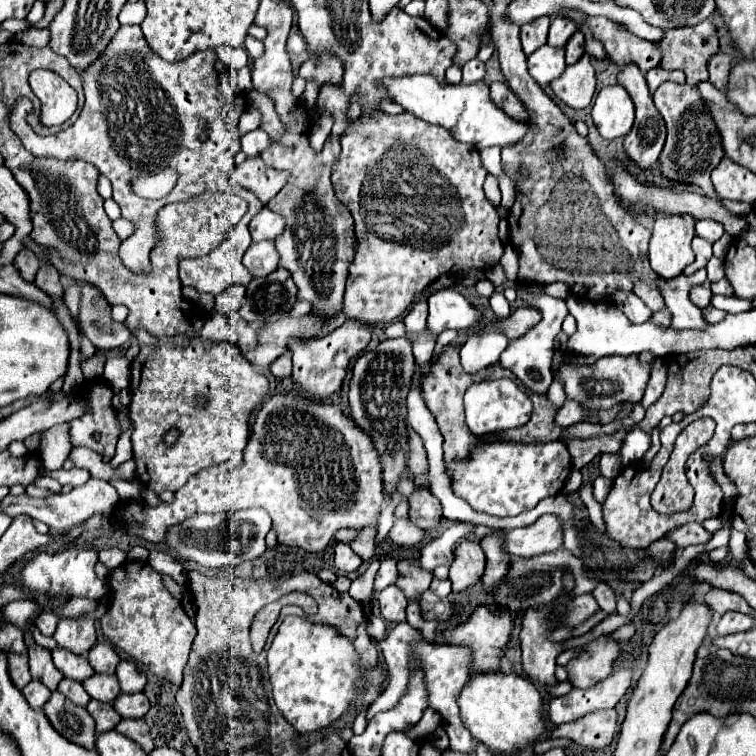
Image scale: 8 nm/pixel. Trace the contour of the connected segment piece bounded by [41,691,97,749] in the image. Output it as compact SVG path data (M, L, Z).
M53 691L51 699L41 707L41 711L61 737L85 749L95 749L95 721L85 707L75 705L59 691Z

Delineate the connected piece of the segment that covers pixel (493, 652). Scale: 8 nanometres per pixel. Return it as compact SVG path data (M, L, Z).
M481 607L469 617L467 623L447 629L441 637L449 645L469 645L473 649L475 671L497 671L509 633L509 613L491 613L487 607Z

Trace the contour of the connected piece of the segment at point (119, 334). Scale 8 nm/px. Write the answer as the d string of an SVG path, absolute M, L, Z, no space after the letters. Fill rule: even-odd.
M73 281L73 283L65 283L63 287L63 297L65 297L65 305L69 309L69 315L73 317L77 329L97 347L97 349L103 349L103 351L111 351L111 349L119 349L123 347L129 337L131 337L131 331L125 323L115 323L111 321L111 307L109 303L105 301L105 297L101 295L101 291L85 281Z

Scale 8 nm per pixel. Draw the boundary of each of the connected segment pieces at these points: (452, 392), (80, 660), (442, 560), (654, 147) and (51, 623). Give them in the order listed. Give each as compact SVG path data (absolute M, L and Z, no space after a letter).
M449 347L445 349L433 363L429 373L421 379L423 383L423 395L429 411L433 413L439 431L443 435L443 453L445 453L445 463L459 461L461 457L469 455L469 449L473 447L473 435L469 435L469 429L465 425L465 413L463 413L463 395L465 389L473 383L473 375L465 373L461 363L459 363L459 347Z
M61 647L53 651L53 663L65 677L69 677L73 681L85 681L87 677L91 677L95 673L93 667L89 665L87 657L75 655L75 653L61 649Z
M455 523L439 539L435 539L423 547L419 565L427 571L433 571L439 565L451 565L453 563L453 547L465 535L469 535L469 529L465 529L465 523Z
M629 65L625 69L621 69L617 73L617 83L623 85L627 89L627 93L631 93L631 99L635 103L635 125L633 129L625 135L623 139L623 149L627 153L627 157L631 161L637 163L639 169L651 169L653 163L657 161L661 149L663 149L663 143L665 143L665 121L663 117L659 117L659 111L655 109L653 105L653 97L649 93L649 87L647 87L647 81L645 81L645 75L635 67L635 65Z
M45 611L45 613L41 613L41 615L37 617L35 625L37 625L37 629L39 629L43 635L53 635L53 633L55 633L55 627L57 627L57 621L59 621L59 617L57 617L55 613Z

